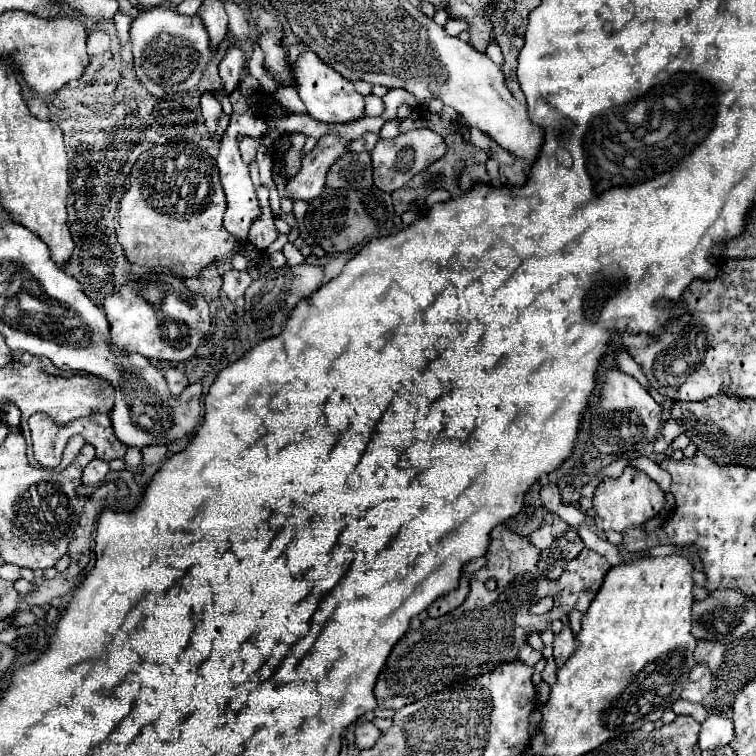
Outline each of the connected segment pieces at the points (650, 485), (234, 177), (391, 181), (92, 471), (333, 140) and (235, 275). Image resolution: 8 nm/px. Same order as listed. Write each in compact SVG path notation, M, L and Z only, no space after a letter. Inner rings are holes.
M627 466L619 478L605 478L593 498L593 508L595 508L595 526L599 530L615 530L623 532L629 526L639 526L645 524L647 520L655 518L659 510L665 504L665 492L641 470Z
M245 112L245 114L235 114L231 116L231 122L229 122L229 128L227 132L223 134L221 138L221 150L219 150L219 156L217 156L217 166L219 166L219 178L221 178L221 186L225 190L225 200L227 200L227 210L225 210L225 228L229 234L233 234L237 240L243 242L241 246L241 254L245 254L245 248L249 246L249 228L251 224L261 216L261 206L259 206L259 200L257 200L257 188L253 186L251 182L251 176L249 176L249 168L247 164L241 160L241 154L239 154L239 134L245 132L245 126L247 126L247 132L253 136L261 136L265 134L267 130L267 124L255 116L253 112ZM237 118L241 118L241 122L237 124ZM247 118L247 120L243 120Z
M427 128L399 134L395 140L379 140L377 146L371 152L375 186L379 190L387 192L387 194L393 194L397 188L401 188L405 182L409 182L415 174L427 170L443 154L445 154L445 142L443 142L443 138L437 132L427 130Z
M95 458L95 460L89 462L87 468L83 470L83 484L91 484L91 486L93 486L93 484L103 482L105 476L107 476L107 472L109 472L109 462Z
M325 136L317 142L317 146L303 158L299 174L295 174L287 182L287 198L289 200L305 200L311 202L323 192L325 176L329 166L347 152L347 142L341 142L337 136Z
M229 270L223 274L223 290L231 302L235 302L239 296L245 294L247 286L251 284L251 274L249 272L239 272L239 270Z

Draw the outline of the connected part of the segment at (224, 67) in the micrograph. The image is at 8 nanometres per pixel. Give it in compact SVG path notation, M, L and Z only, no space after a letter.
M231 46L225 54L225 58L219 62L219 76L223 80L223 94L229 96L239 86L239 82L243 78L243 70L245 70L243 68L245 60L247 60L247 54L241 48Z

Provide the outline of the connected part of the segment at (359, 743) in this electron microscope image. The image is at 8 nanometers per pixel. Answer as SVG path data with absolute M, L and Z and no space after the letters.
M365 722L365 724L357 726L357 730L355 730L355 746L359 750L369 748L369 746L373 746L373 742L377 742L379 736L381 736L381 732L371 722Z

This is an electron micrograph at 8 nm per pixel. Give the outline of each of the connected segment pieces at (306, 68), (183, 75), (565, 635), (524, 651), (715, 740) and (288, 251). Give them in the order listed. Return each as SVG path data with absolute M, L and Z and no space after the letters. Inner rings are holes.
M311 50L299 56L299 60L293 64L293 70L295 70L297 92L303 104L307 106L309 116L313 116L315 120L339 124L339 122L353 122L365 116L365 98L359 92L355 92L353 82L337 74L331 66L325 66L325 62L321 62L317 54L313 54Z
M155 6L143 10L131 22L131 44L135 54L135 74L155 98L189 92L201 80L201 74L211 58L211 46L205 26L199 16L181 16L171 8ZM173 40L173 42L169 42ZM185 82L185 88L179 84Z
M565 624L559 634L555 634L553 650L555 650L553 656L555 656L557 666L563 666L563 662L573 654L573 650L575 650L575 636L573 636L569 624Z
M525 643L519 652L519 659L528 666L535 666L542 658L542 652L533 649L528 643Z
M709 716L701 724L699 734L699 746L701 750L713 750L717 746L731 744L733 740L733 722L723 716Z
M292 242L286 243L282 249L282 252L287 260L287 263L291 266L302 264L305 261L305 257Z

